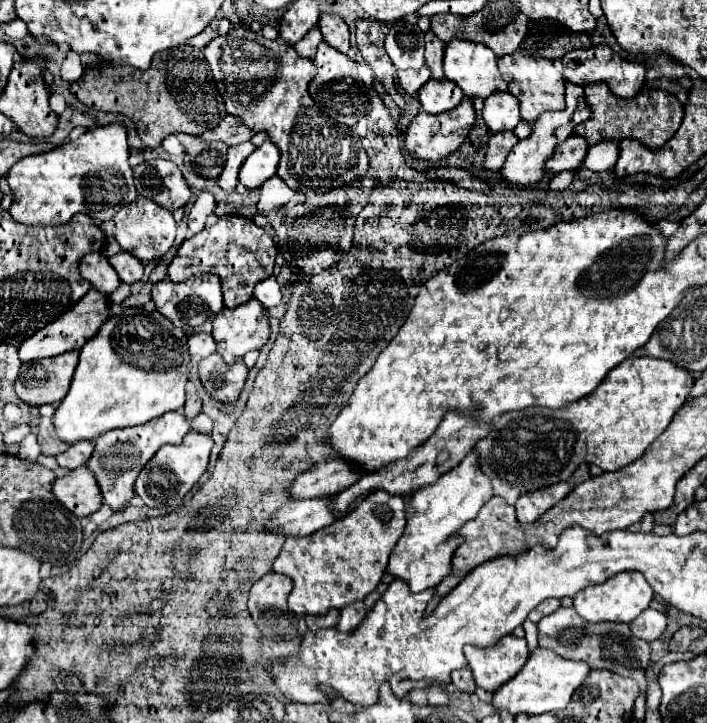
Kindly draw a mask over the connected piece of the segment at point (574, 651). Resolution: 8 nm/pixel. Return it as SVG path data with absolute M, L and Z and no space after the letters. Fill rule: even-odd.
M558 607L538 623L538 645L548 647L560 657L586 661L592 669L608 669L622 677L636 679L644 691L644 671L650 663L650 645L632 635L626 623L590 623L582 619L574 607Z

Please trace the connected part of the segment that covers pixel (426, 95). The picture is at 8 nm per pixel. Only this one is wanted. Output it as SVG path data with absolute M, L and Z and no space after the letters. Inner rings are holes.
M430 79L418 91L418 101L426 113L444 113L462 101L464 93L450 79Z

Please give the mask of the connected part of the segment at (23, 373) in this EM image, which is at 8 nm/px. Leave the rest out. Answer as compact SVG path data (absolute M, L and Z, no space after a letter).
M68 351L58 357L22 363L14 381L16 395L28 405L60 403L70 387L80 351Z

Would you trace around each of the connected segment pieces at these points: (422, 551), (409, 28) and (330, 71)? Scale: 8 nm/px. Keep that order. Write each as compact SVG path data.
M472 451L456 467L446 471L434 485L422 487L410 495L406 505L406 529L390 553L386 571L398 579L404 579L412 593L436 587L446 575L450 575L454 549L464 543L464 537L456 533L468 519L478 515L480 507L490 497L492 481L480 469L478 453Z
M396 21L386 35L384 47L396 69L420 69L424 65L424 33L414 21Z
M322 41L322 45L318 45L314 63L318 67L318 73L310 81L310 97L318 103L320 109L332 111L330 115L340 123L346 123L348 127L356 125L364 115L368 115L370 97L368 97L368 89L364 87L364 83L358 77L356 61L352 61L348 55L338 53L334 47L330 47L330 45L326 45L326 41Z

